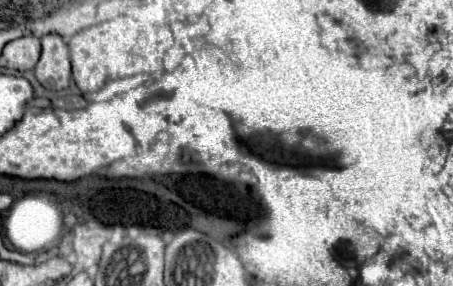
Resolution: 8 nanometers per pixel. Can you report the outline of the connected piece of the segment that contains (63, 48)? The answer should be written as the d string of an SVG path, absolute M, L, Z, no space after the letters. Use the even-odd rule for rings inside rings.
M42 36L42 56L34 68L38 82L48 90L64 90L70 84L68 46L62 36Z

